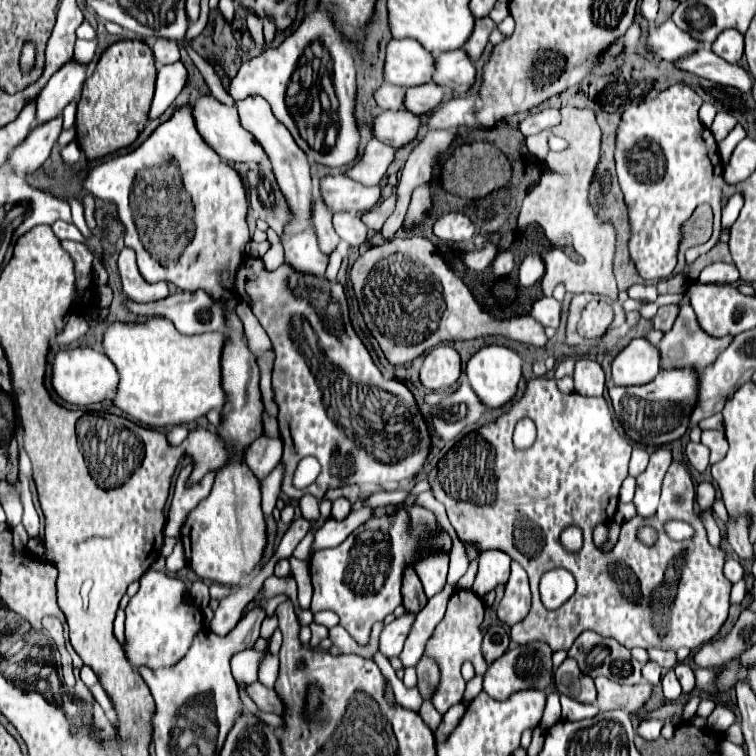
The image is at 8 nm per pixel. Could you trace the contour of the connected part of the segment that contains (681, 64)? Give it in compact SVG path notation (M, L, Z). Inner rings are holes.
M700 48L690 56L682 56L682 60L676 60L676 68L712 80L716 84L734 86L742 92L750 92L752 86L752 76L742 66L722 60L710 48Z

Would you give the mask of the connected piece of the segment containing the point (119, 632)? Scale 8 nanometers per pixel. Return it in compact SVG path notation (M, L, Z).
M122 602L120 608L118 608L118 612L116 612L116 618L114 618L114 636L120 642L124 642L124 608L126 608L126 604Z

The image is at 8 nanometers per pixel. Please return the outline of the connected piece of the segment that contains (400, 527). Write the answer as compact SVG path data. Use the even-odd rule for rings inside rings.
M426 480L416 482L410 494L404 498L402 506L394 514L370 516L362 526L358 526L342 544L336 548L318 550L314 554L314 572L310 562L310 574L314 580L312 612L334 610L340 618L342 628L346 628L354 640L360 644L368 642L368 634L374 622L382 622L388 614L400 606L400 582L408 566L414 566L424 552L450 552L452 538L440 526L428 538L410 534L410 508L416 504L416 496L430 490Z

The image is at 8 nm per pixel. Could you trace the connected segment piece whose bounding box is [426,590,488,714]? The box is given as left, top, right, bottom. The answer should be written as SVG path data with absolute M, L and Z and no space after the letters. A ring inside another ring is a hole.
M456 590L448 602L448 610L446 610L446 616L444 620L436 626L434 634L430 636L428 644L426 644L426 656L428 658L434 658L434 662L438 664L440 668L440 682L438 682L438 688L434 690L434 696L432 696L432 704L438 712L446 712L452 704L460 702L462 700L462 694L464 694L464 678L460 676L460 666L470 660L476 668L478 674L484 674L488 664L480 652L480 640L482 640L482 632L480 632L480 624L484 620L484 604L482 600L472 592L472 590Z

